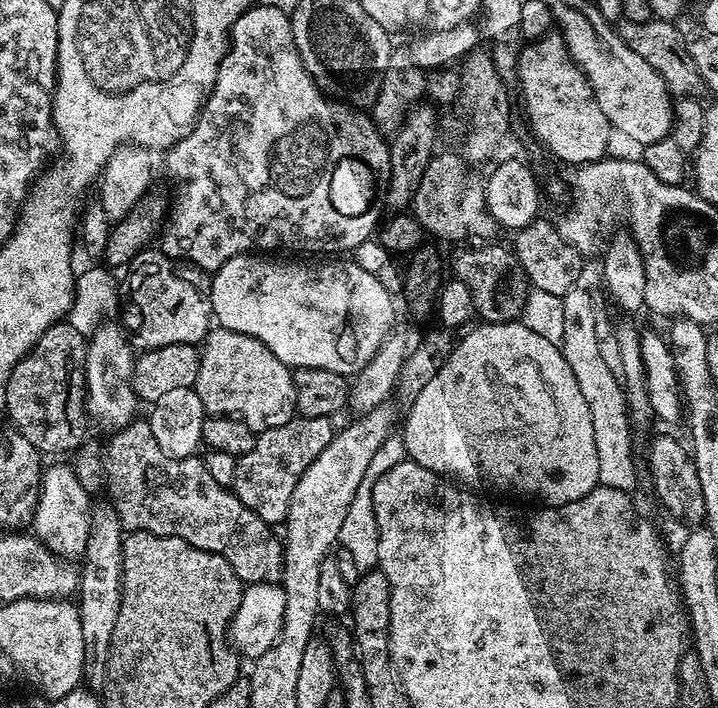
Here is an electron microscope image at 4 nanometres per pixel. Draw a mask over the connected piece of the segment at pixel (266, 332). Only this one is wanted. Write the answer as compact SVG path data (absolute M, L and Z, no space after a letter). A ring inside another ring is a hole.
M245 254L230 258L230 262L226 262L211 277L212 292L210 291L210 299L212 301L212 314L215 323L221 328L229 328L238 334L246 334L250 338L258 338L258 342L262 342L262 346L266 346L274 354L274 358L278 358L283 364L295 370L297 368L321 368L322 370L334 370L334 374L342 374L345 378L355 377L361 372L363 367L370 362L375 356L375 352L379 350L385 339L394 332L392 323L396 320L396 308L394 305L394 297L386 290L386 286L382 286L382 282L378 282L376 273L370 270L362 270L362 266L358 266L356 261L351 258L328 258L325 264L303 264L300 258L284 258L288 260L276 260L280 258L265 258L260 254Z

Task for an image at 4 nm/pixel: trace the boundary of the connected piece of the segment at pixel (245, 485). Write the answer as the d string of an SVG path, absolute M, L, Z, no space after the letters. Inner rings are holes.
M297 415L282 426L274 426L259 433L254 442L254 450L237 459L231 491L267 524L283 525L288 518L290 498L294 494L294 486L298 486L298 478L302 478L310 462L314 462L314 458L318 458L318 454L322 454L322 450L326 450L332 441L332 423L327 416Z

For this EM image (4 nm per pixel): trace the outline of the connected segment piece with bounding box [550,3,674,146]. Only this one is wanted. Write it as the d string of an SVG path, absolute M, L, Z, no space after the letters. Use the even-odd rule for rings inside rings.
M553 3L550 9L555 23L558 26L560 23L558 32L564 38L572 61L583 70L584 77L590 82L598 106L602 114L606 114L609 125L615 131L617 128L622 135L629 136L638 146L668 138L673 129L674 100L650 62L642 62L642 58L633 52L628 52L625 57L611 52L596 37L596 28L588 21L586 13L568 4Z

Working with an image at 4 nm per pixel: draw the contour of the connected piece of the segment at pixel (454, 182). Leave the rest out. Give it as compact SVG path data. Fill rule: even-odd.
M444 152L431 159L422 174L421 182L413 196L410 208L421 229L442 240L466 240L470 237L490 237L498 230L495 218L488 212L484 189L478 183L462 188L464 176L460 170L461 157L452 152Z

